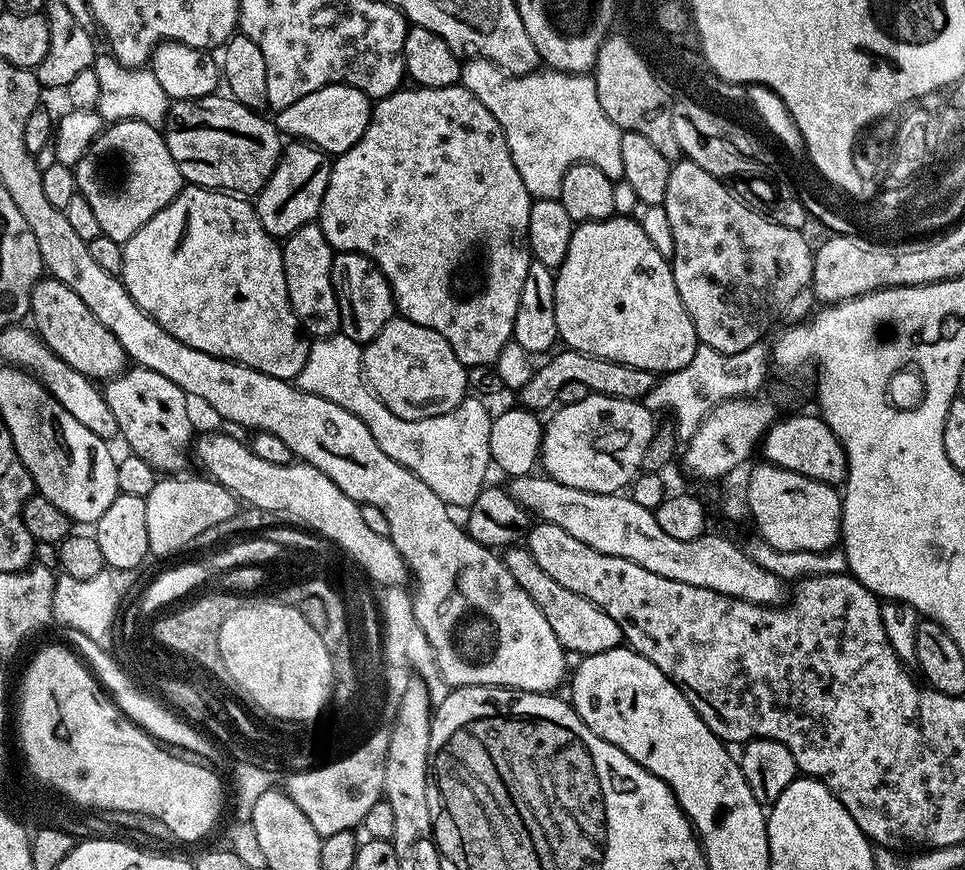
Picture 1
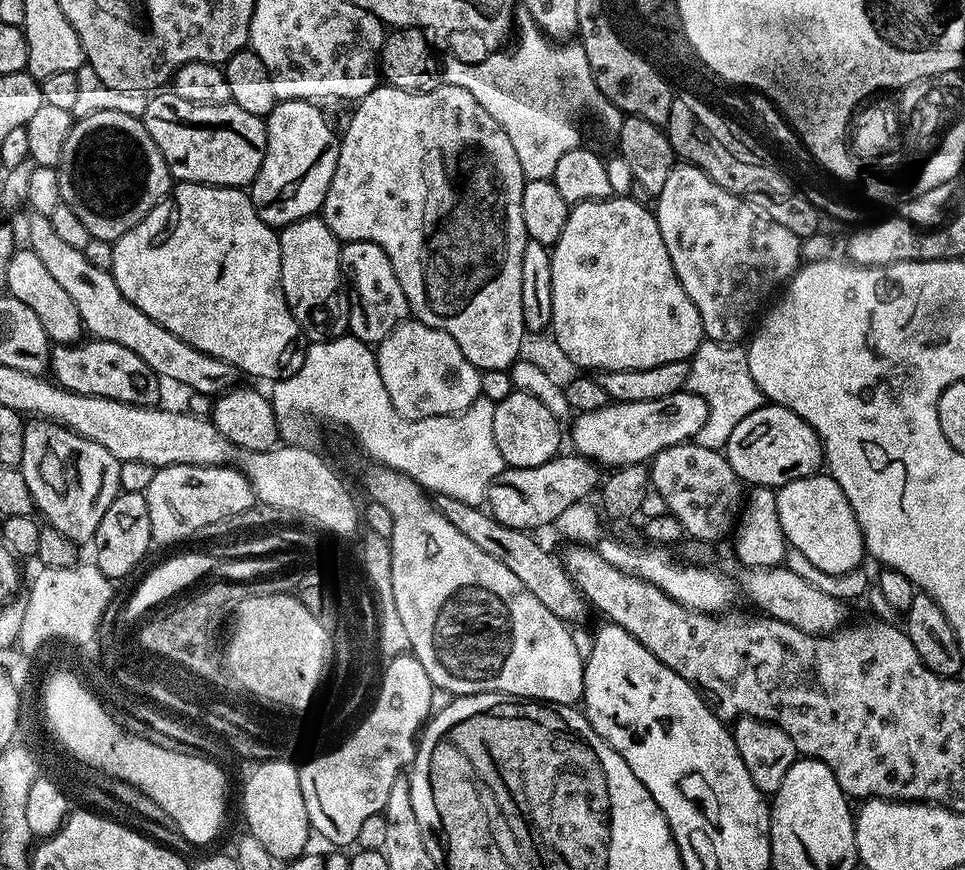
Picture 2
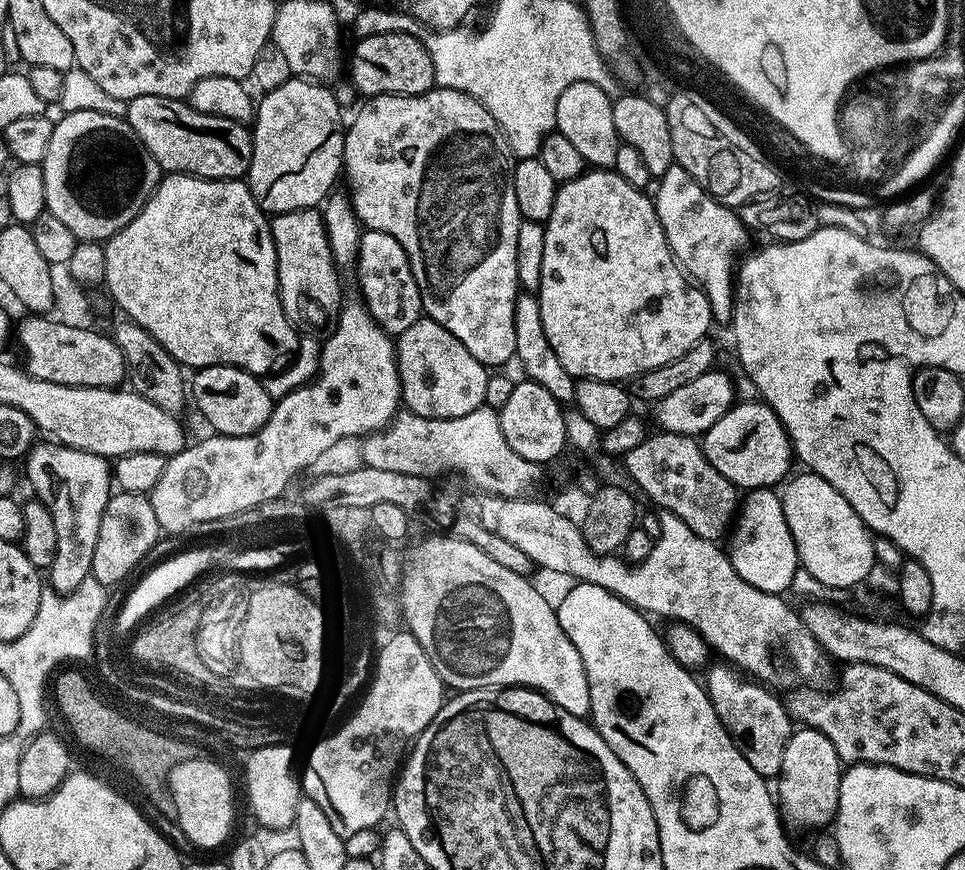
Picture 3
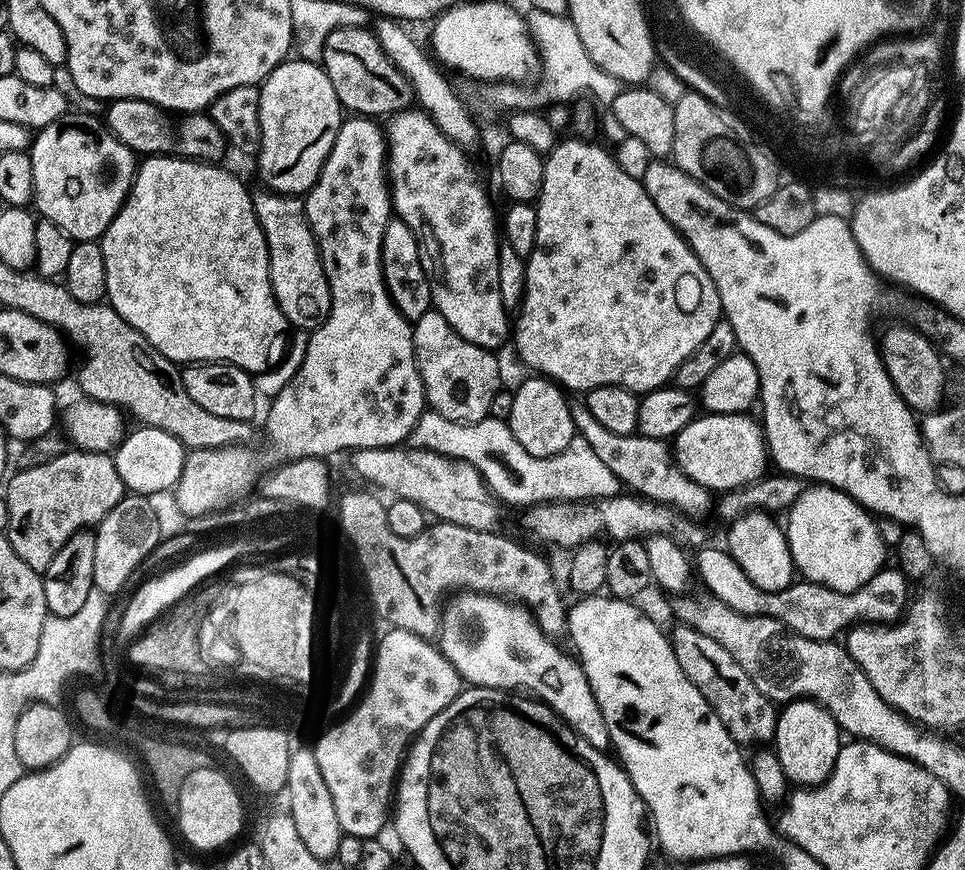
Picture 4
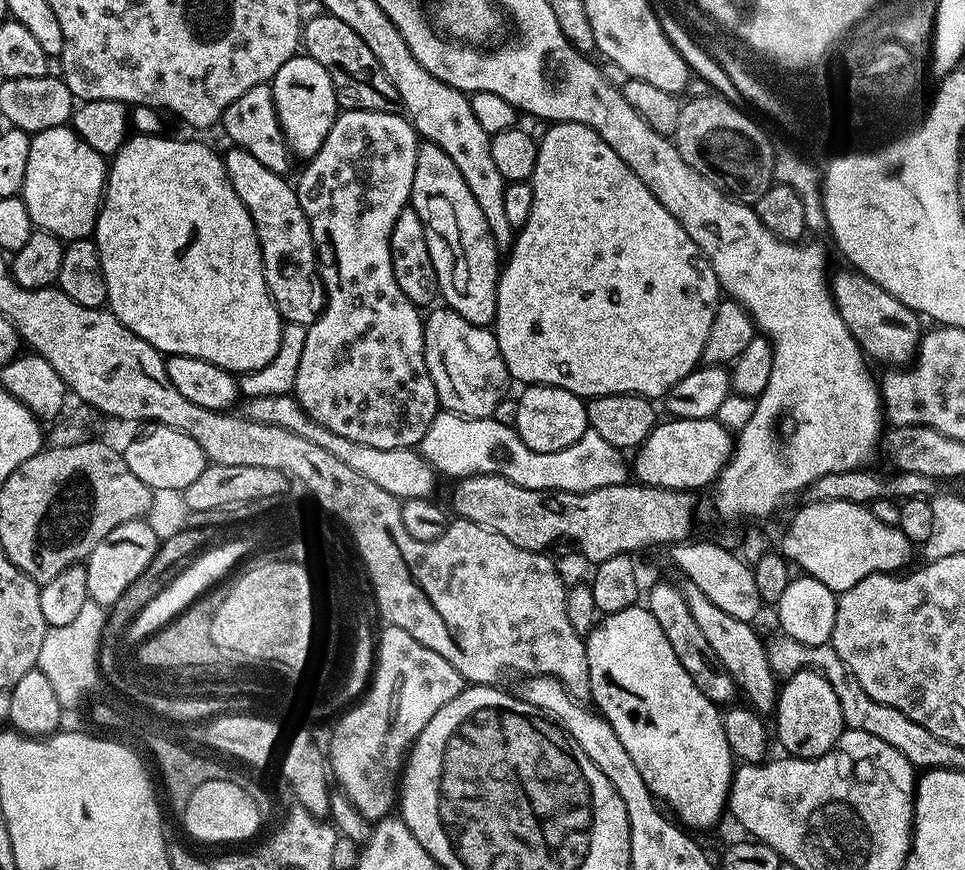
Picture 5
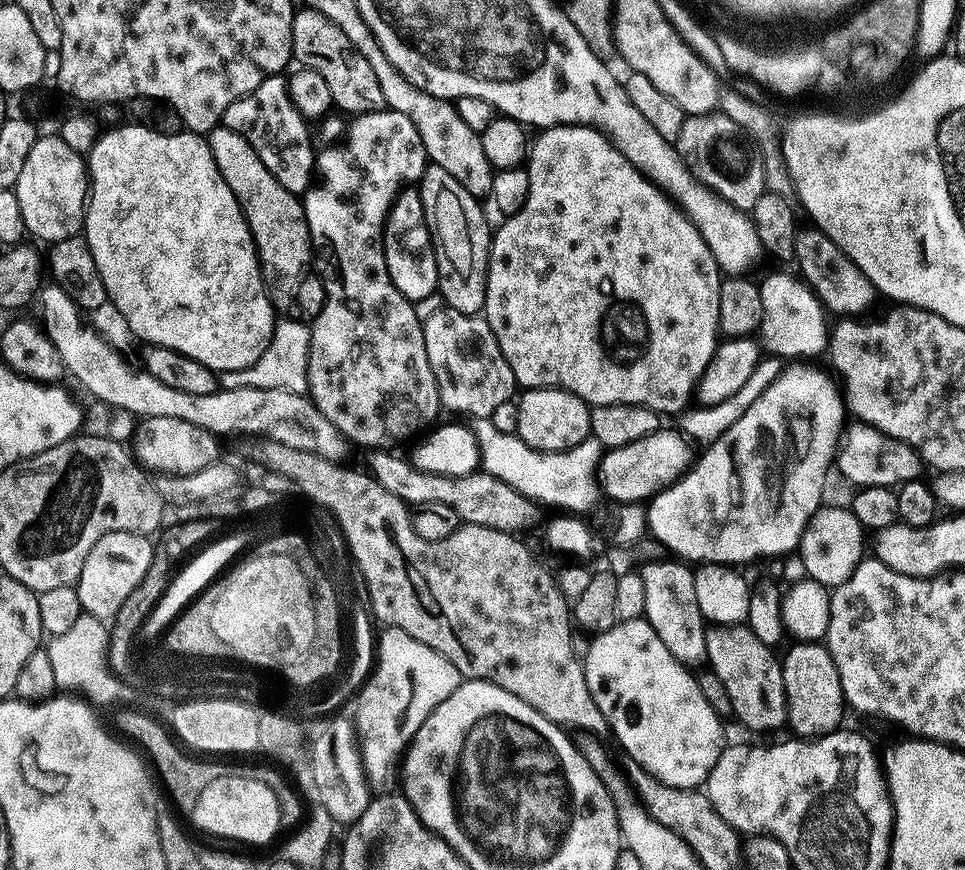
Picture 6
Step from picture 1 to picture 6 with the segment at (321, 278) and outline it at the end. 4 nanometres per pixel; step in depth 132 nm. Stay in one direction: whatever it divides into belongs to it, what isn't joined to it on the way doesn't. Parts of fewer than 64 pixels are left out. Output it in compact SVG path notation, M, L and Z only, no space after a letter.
M217 126L207 133L206 139L210 154L214 154L218 174L222 174L226 186L230 186L230 194L234 194L248 223L273 309L290 320L315 320L324 306L324 286L314 271L312 236L308 232L301 197L286 190L286 186L266 170L266 162L258 158L254 146L250 146L242 134Z

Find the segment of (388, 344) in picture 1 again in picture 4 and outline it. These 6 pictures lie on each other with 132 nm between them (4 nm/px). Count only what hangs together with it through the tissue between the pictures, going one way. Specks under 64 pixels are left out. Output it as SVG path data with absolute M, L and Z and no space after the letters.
M435 310L422 314L422 318L414 321L412 337L427 407L463 424L485 419L490 402L494 402L494 394L502 391L497 353L474 342L466 342L466 338L455 332L450 322L446 322L446 318L442 318L442 314Z

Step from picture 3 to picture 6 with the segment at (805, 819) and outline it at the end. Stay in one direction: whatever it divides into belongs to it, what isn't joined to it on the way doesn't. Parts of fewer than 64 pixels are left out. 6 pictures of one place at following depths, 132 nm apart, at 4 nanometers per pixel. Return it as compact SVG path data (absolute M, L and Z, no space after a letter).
M796 642L785 656L782 656L784 669L784 697L788 700L789 729L793 728L800 738L819 738L835 732L841 727L840 719L846 713L842 682L838 678L838 666L834 666L834 658L828 653L827 647L820 642Z

